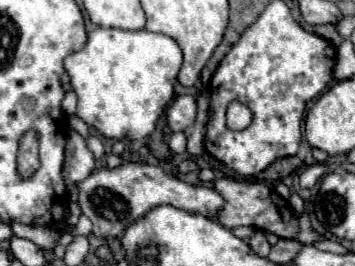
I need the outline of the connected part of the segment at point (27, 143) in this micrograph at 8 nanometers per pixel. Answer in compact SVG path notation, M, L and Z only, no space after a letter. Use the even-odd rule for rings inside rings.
M26 131L20 139L20 149L18 149L18 175L22 179L28 179L40 165L38 159L38 133L36 131Z

